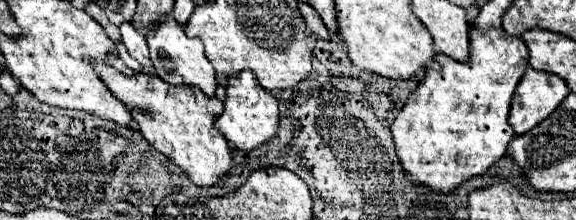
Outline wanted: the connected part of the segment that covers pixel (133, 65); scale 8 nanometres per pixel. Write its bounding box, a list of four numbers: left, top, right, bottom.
[117,43,145,72]

